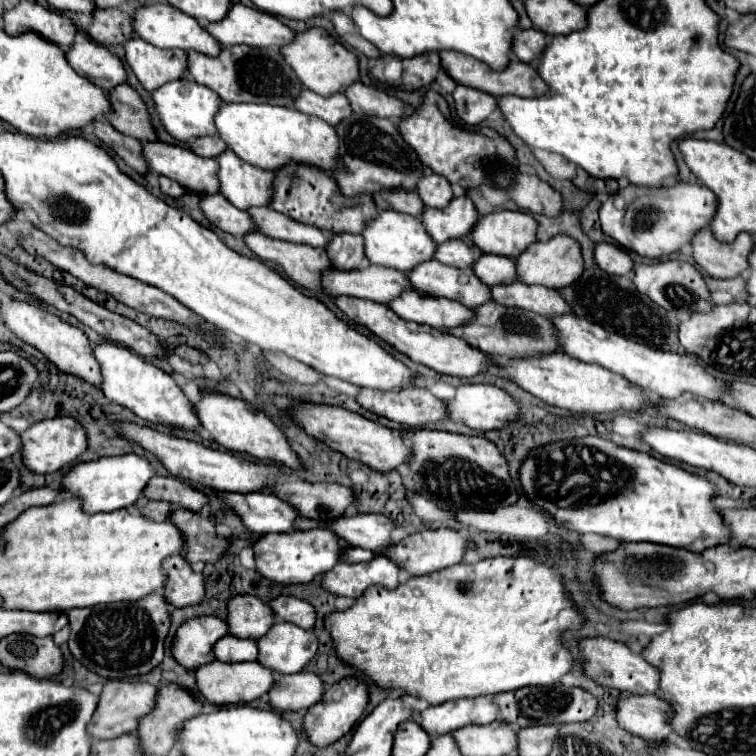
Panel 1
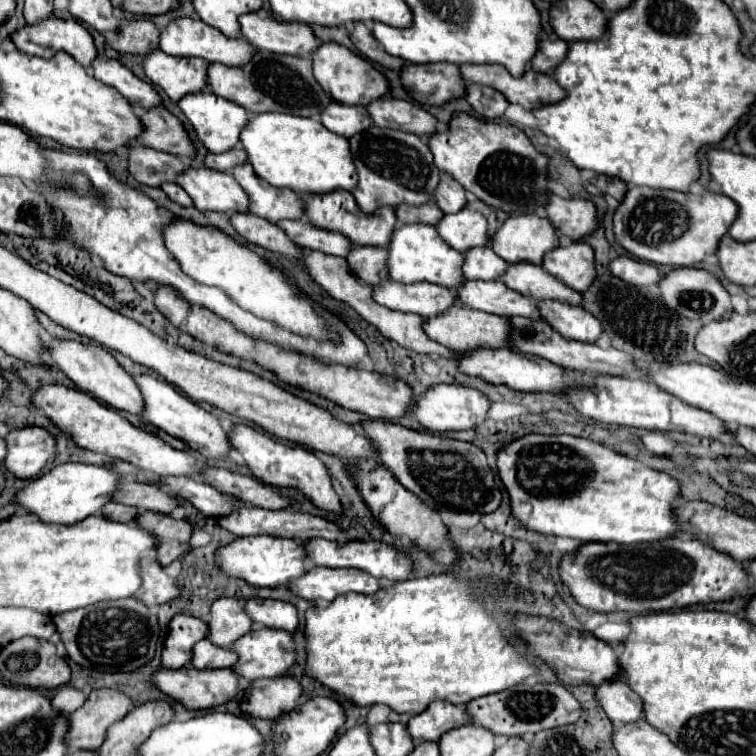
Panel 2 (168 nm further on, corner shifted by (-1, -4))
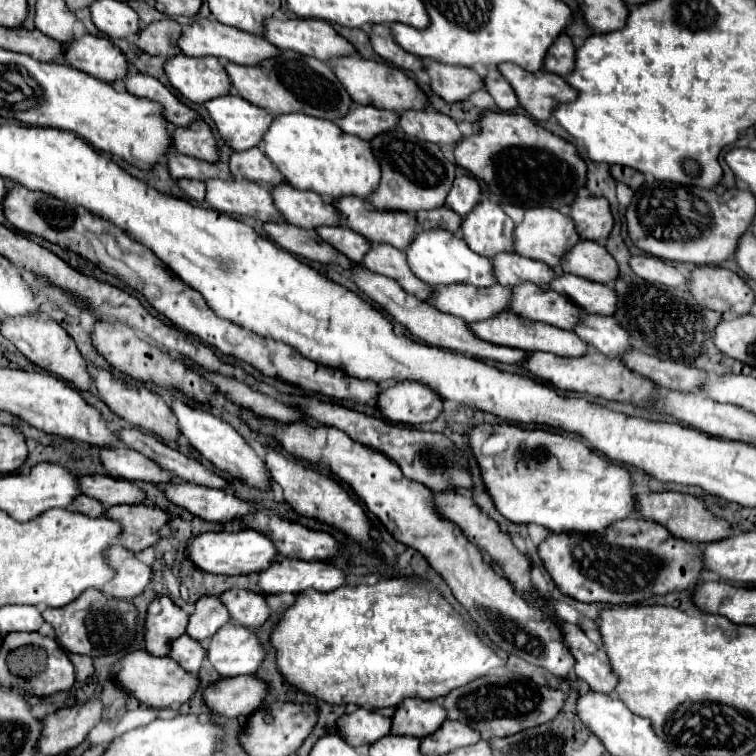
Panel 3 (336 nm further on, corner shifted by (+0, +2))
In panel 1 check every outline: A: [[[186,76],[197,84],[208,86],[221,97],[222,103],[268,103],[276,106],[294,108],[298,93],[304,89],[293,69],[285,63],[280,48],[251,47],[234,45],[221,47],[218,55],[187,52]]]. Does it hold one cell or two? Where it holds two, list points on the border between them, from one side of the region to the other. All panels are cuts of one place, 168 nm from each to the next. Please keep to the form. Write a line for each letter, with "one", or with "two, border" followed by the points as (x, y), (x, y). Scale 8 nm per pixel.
A: one

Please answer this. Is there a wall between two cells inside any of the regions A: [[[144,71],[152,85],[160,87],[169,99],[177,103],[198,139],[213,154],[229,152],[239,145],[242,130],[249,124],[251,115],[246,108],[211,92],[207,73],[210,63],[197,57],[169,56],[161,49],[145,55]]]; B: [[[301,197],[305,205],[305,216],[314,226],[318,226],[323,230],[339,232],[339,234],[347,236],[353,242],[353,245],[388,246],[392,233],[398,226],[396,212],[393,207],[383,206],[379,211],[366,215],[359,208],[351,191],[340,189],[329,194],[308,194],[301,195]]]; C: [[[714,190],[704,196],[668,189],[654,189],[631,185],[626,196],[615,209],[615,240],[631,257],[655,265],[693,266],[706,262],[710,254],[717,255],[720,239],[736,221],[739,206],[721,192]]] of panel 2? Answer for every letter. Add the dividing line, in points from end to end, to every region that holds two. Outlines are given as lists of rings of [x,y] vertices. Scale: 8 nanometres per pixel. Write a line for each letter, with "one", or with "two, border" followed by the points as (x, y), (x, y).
A: two, border (208, 90), (189, 93), (177, 103)
B: one
C: one

